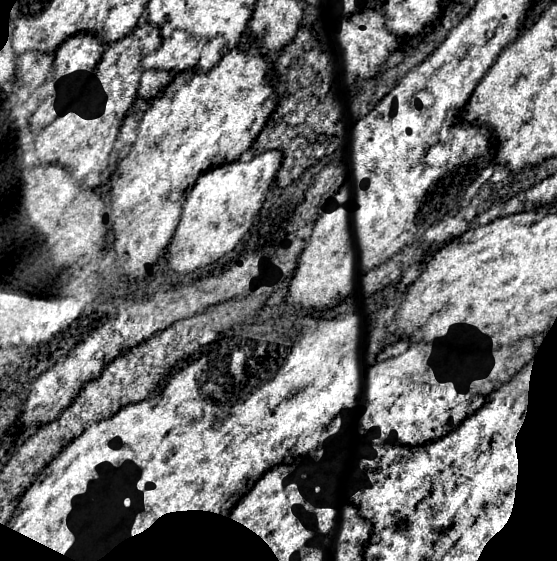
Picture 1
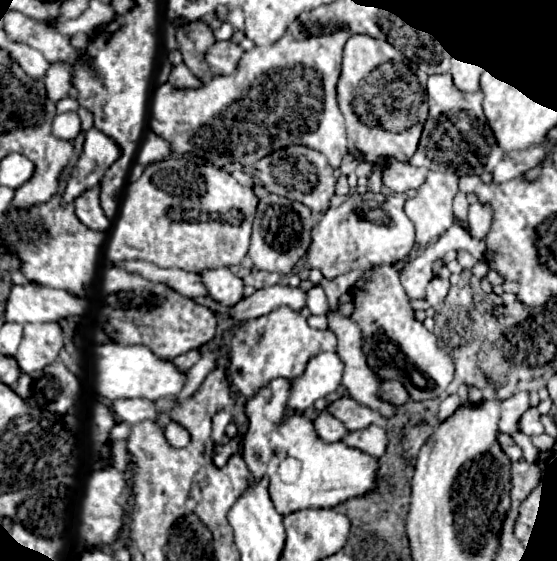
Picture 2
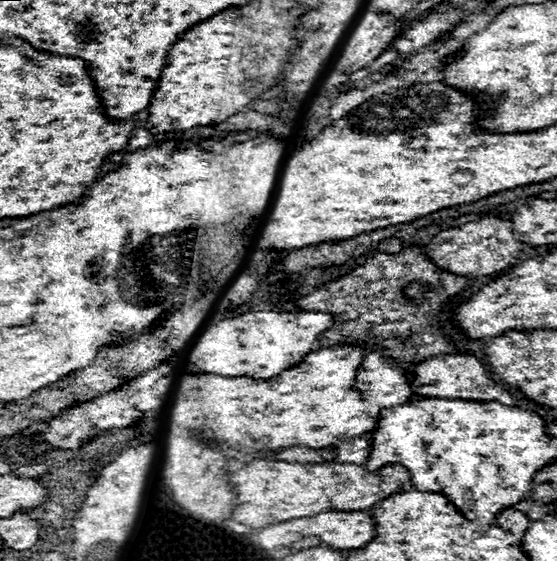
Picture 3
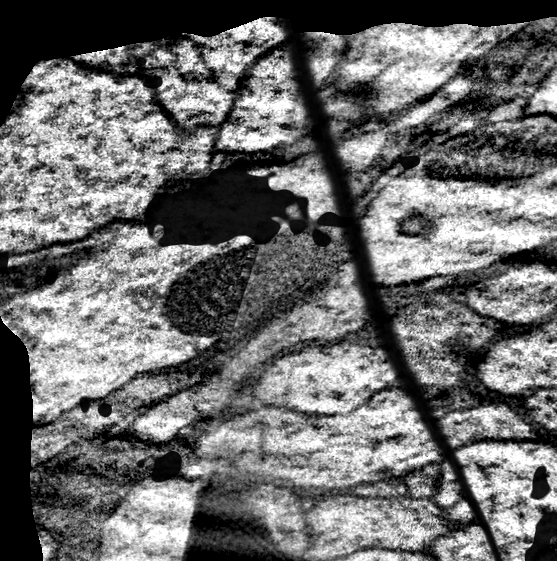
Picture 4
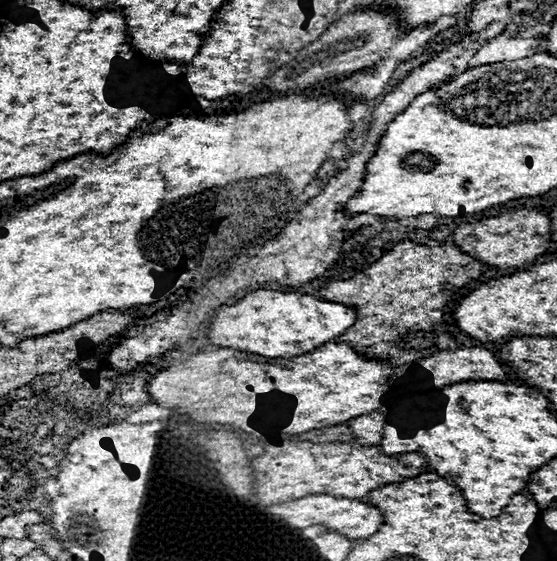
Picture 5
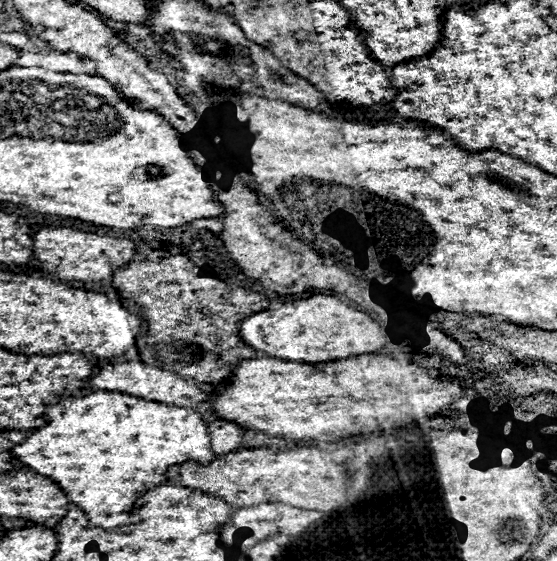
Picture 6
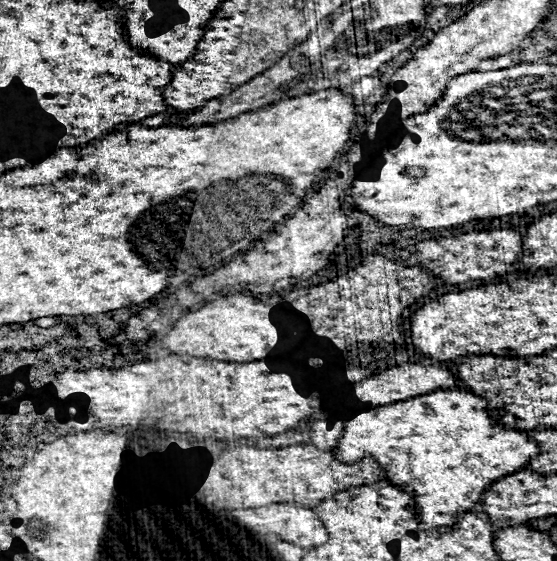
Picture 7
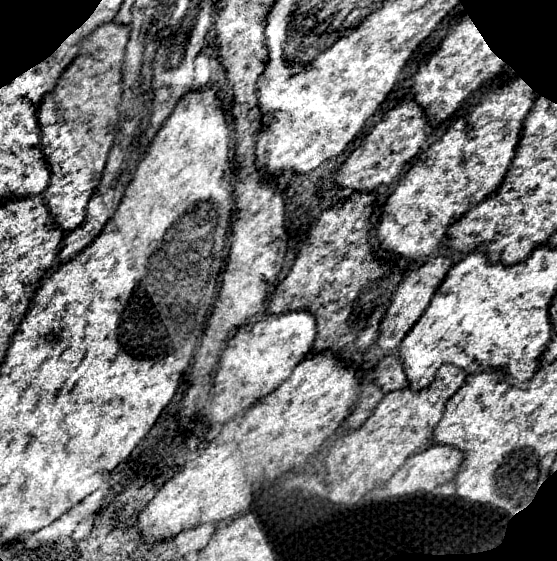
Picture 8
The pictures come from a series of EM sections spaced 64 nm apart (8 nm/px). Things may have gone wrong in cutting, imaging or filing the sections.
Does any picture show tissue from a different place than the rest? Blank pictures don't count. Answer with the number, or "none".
2

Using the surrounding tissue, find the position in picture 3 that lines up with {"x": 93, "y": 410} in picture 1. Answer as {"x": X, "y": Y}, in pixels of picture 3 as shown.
{"x": 72, "y": 388}

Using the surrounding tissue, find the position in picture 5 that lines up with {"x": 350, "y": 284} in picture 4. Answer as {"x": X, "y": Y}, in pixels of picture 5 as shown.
{"x": 302, "y": 234}

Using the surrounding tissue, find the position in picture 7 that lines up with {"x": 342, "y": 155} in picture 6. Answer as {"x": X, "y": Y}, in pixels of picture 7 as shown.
{"x": 214, "y": 155}

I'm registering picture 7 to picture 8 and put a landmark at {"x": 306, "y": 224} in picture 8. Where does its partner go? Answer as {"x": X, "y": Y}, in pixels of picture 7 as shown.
{"x": 357, "y": 260}

